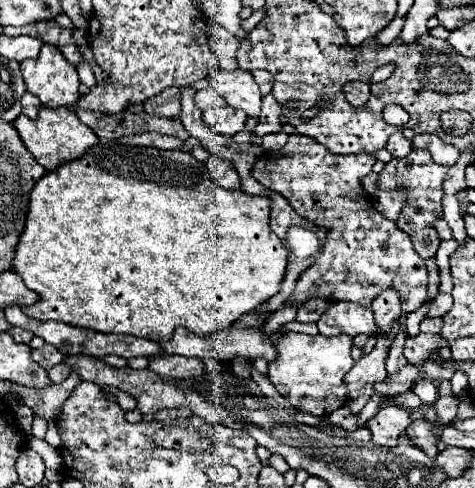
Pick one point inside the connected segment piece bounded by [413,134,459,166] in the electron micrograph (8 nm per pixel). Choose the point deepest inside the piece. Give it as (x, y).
(447, 155)

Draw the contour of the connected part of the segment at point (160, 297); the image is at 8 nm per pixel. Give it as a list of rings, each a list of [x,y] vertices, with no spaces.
[[[99,140],[93,148],[85,152],[83,158],[61,164],[59,168],[47,172],[31,192],[29,216],[25,222],[25,230],[15,250],[15,266],[13,270],[23,278],[25,286],[39,294],[39,302],[31,308],[23,308],[23,312],[37,320],[57,320],[71,326],[81,326],[95,332],[115,332],[115,334],[131,334],[137,338],[147,338],[155,342],[171,340],[171,334],[177,326],[185,326],[195,334],[211,334],[223,328],[229,328],[239,316],[255,310],[261,302],[269,300],[281,290],[281,282],[287,270],[289,252],[281,244],[279,236],[271,232],[269,226],[271,214],[271,198],[267,196],[251,196],[243,190],[225,190],[215,184],[209,176],[199,182],[199,162],[181,150],[157,150],[145,146],[123,146],[117,142]]]

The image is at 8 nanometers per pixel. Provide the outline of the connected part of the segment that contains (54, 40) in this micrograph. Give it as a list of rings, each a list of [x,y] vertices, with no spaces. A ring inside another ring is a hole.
[[[43,20],[43,22],[35,22],[35,24],[29,24],[29,26],[21,26],[21,28],[15,28],[15,26],[7,26],[3,28],[7,36],[19,36],[19,34],[27,34],[27,36],[35,36],[39,38],[41,42],[45,44],[51,44],[51,46],[57,46],[61,50],[61,54],[73,64],[77,66],[79,60],[81,60],[81,52],[79,48],[73,44],[71,40],[71,30],[65,30],[61,26],[55,24],[55,20]]]

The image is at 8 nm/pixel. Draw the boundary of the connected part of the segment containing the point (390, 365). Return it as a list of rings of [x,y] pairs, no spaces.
[[[401,330],[395,336],[395,340],[393,340],[391,348],[389,348],[389,358],[387,358],[387,372],[389,374],[397,374],[401,368],[405,368],[409,364],[407,358],[403,356],[403,342],[405,342],[405,338],[407,338],[407,334],[405,334],[405,330]]]

